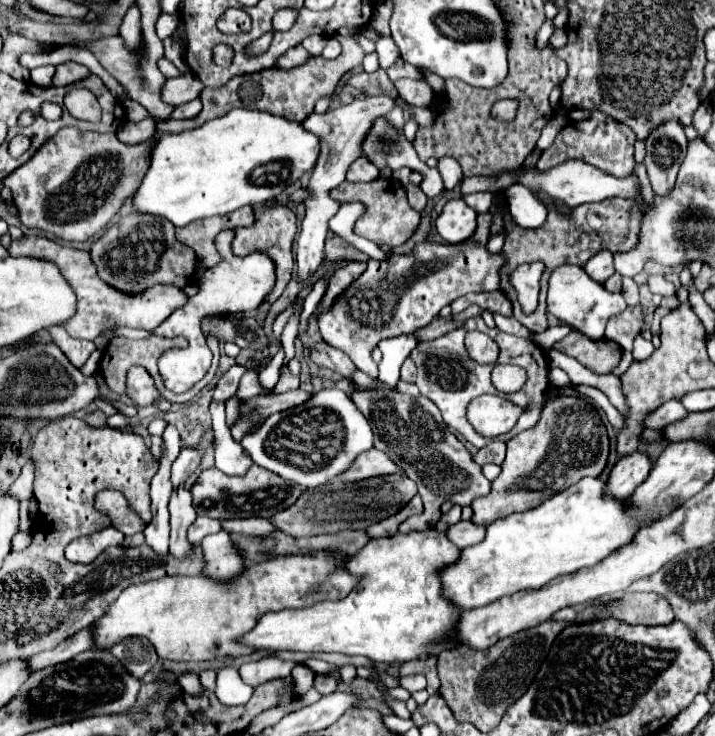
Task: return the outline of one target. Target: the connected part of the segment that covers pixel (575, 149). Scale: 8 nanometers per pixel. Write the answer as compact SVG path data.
M592 111L590 119L578 121L578 123L568 123L556 137L556 141L542 153L538 159L536 167L538 169L548 169L554 167L566 159L582 159L584 163L590 163L594 167L600 167L604 173L616 175L616 177L628 177L634 171L634 141L636 135L630 127L624 123L612 119L610 115L604 115L600 111Z

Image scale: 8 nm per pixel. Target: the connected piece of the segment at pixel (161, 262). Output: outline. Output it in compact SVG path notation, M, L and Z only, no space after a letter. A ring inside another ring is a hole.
M132 213L114 223L90 249L98 275L120 291L142 291L154 283L170 283L184 287L192 281L192 249L178 243L174 225L152 215Z

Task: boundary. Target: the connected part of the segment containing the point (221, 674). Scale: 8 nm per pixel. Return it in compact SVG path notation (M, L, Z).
M222 667L218 671L218 679L216 679L216 697L220 699L220 703L224 705L240 705L246 703L252 695L252 687L248 687L240 675L238 669L234 667Z

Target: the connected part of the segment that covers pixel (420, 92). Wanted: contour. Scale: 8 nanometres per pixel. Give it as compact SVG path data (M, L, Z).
M400 79L400 81L396 81L396 89L398 89L400 97L414 107L430 109L434 103L434 89L426 81Z

